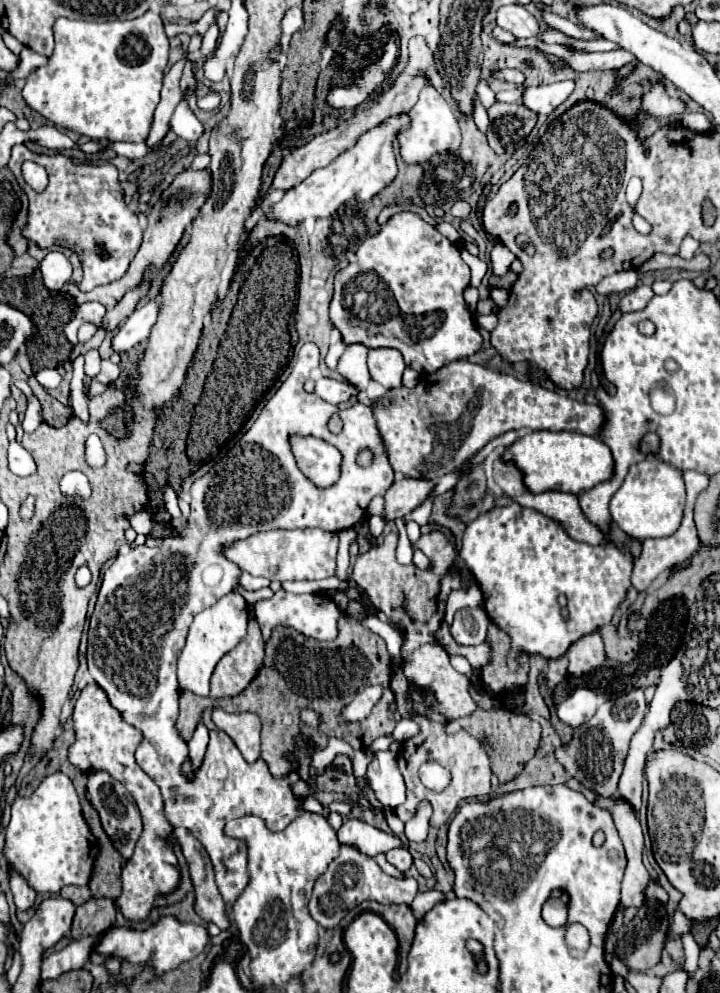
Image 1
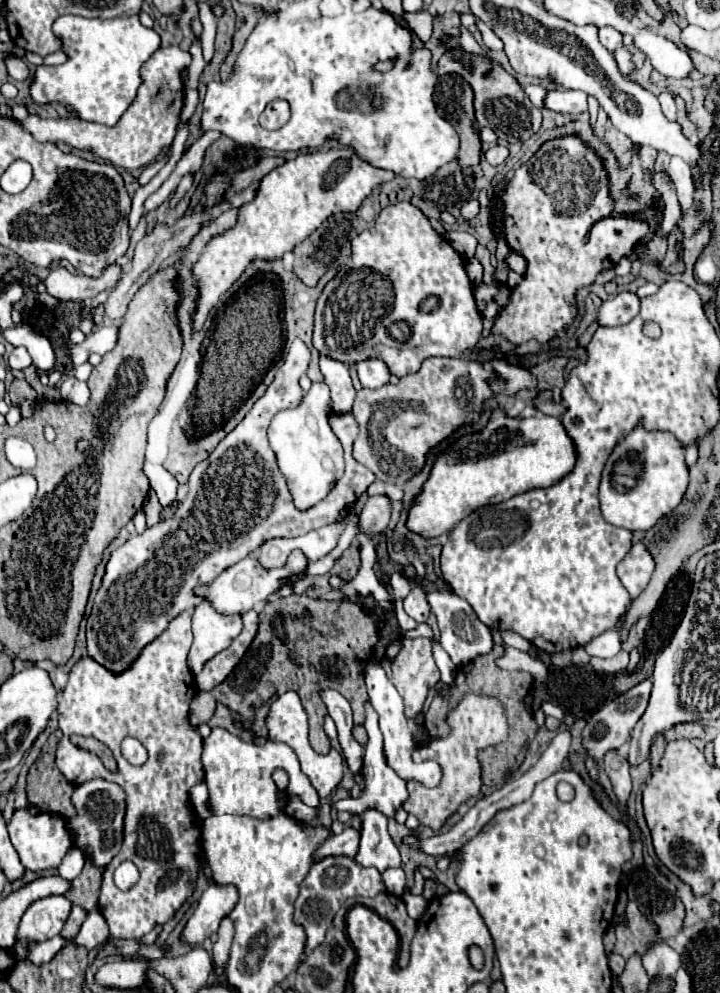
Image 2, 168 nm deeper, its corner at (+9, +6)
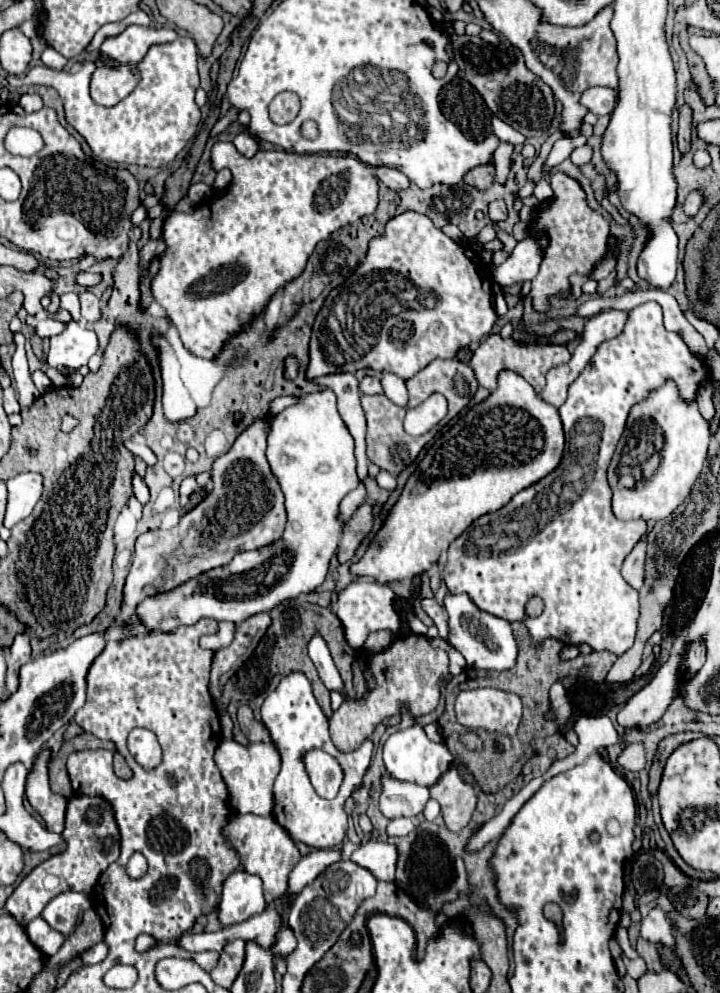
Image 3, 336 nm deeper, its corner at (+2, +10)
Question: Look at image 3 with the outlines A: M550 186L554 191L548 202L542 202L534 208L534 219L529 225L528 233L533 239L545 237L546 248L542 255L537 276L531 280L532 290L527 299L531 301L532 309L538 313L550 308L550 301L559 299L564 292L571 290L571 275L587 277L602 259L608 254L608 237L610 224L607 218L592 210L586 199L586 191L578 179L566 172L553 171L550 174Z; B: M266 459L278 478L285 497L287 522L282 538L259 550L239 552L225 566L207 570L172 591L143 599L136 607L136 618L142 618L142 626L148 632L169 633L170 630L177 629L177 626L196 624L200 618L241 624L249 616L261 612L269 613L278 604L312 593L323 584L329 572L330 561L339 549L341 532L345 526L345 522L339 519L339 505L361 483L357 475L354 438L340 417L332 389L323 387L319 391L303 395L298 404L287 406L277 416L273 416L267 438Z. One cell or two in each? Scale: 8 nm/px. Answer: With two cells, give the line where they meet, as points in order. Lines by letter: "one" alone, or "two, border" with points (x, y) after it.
A: one
B: one

